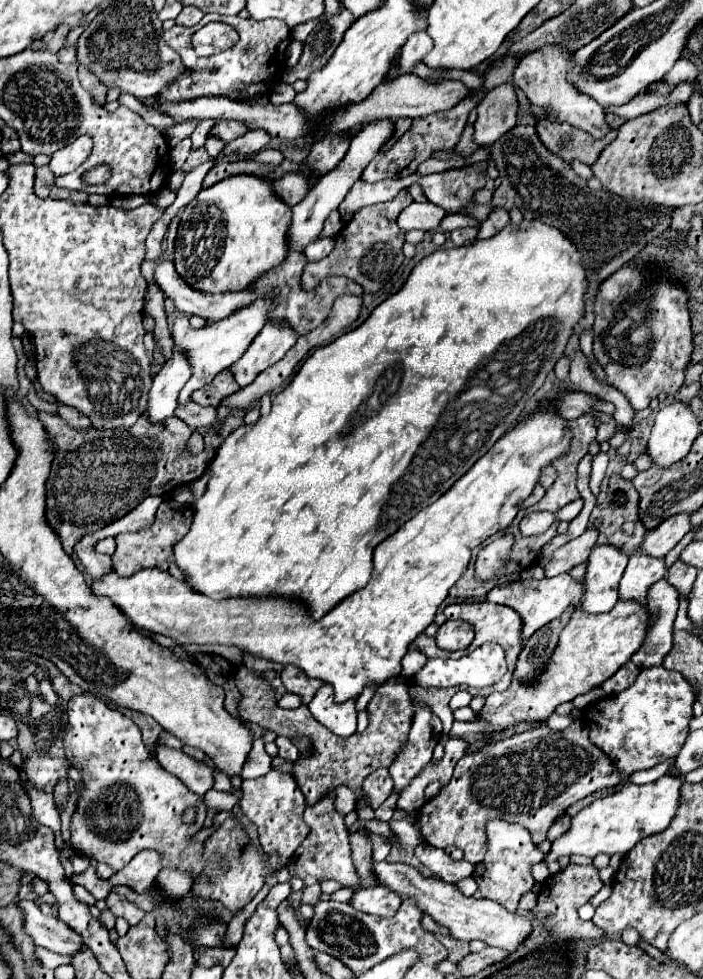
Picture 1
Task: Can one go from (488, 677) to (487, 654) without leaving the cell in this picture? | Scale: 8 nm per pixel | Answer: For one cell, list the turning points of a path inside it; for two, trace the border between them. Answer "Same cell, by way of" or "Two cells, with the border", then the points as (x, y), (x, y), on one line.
Same cell, by way of (494, 666)

